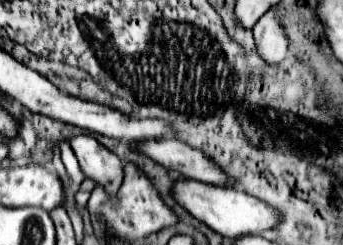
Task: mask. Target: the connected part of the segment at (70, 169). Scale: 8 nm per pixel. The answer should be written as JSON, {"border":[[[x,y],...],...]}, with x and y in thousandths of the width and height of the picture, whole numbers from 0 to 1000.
{"border":[[[178,588],[178,653],[184,653],[190,686],[195,686],[195,710],[201,710],[207,743],[213,743],[219,759],[230,759],[230,751],[248,735],[248,718],[242,718],[242,702],[236,702],[230,661],[224,661],[224,645],[219,645],[219,629],[213,629],[213,612],[207,612],[201,588]]]}

